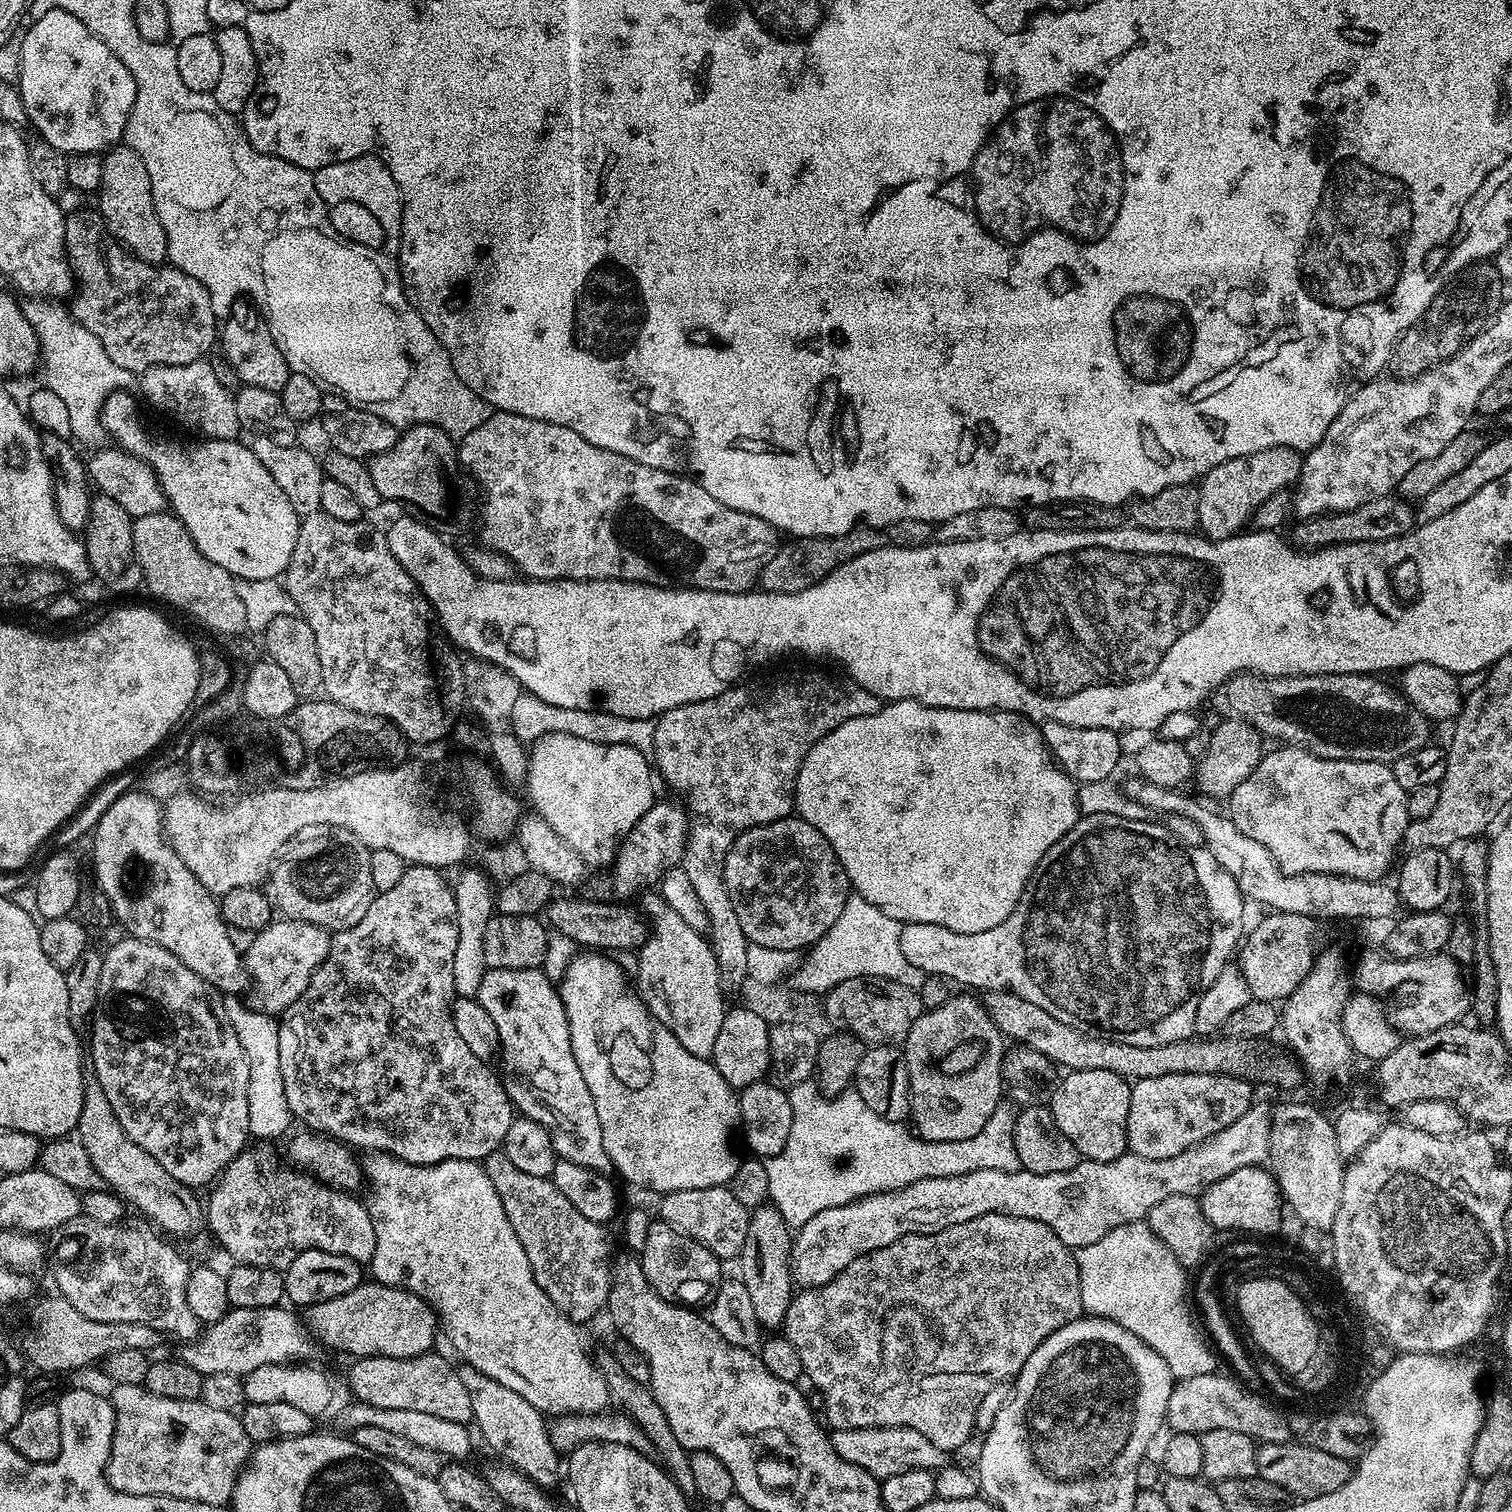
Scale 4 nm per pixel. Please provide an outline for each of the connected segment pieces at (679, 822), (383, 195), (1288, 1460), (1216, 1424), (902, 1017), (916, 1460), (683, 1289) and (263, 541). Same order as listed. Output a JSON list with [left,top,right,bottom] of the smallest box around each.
[[599,802,690,902],[313,154,405,243],[1256,1442,1354,1501],[1166,1371,1268,1442],[823,978,925,1046],[831,1428,949,1482],[638,1222,722,1306],[100,390,302,581]]

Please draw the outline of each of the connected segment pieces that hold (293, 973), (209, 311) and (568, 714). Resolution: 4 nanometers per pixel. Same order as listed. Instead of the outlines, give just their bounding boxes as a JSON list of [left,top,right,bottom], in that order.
[[242,918,329,1014],[64,211,218,374],[512,694,656,754]]

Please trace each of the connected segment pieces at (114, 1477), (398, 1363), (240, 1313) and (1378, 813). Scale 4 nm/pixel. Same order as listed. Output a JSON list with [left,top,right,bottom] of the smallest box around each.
[[108,1383,254,1506],[348,1351,473,1426],[178,1306,314,1378],[1230,746,1409,880]]

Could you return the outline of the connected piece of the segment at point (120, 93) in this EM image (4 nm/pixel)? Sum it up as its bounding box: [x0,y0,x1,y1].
[19,10,136,156]

